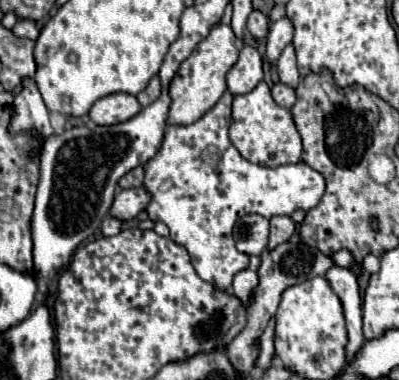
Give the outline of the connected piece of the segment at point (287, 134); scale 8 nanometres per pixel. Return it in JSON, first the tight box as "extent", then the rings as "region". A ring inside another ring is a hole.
{"extent":[229,82,301,166],"region":[[[259,82],[251,92],[233,98],[229,140],[239,150],[243,158],[261,166],[281,166],[295,164],[301,160],[301,136],[291,120],[291,112],[279,108],[275,100],[271,100],[271,90],[265,82]]]}

